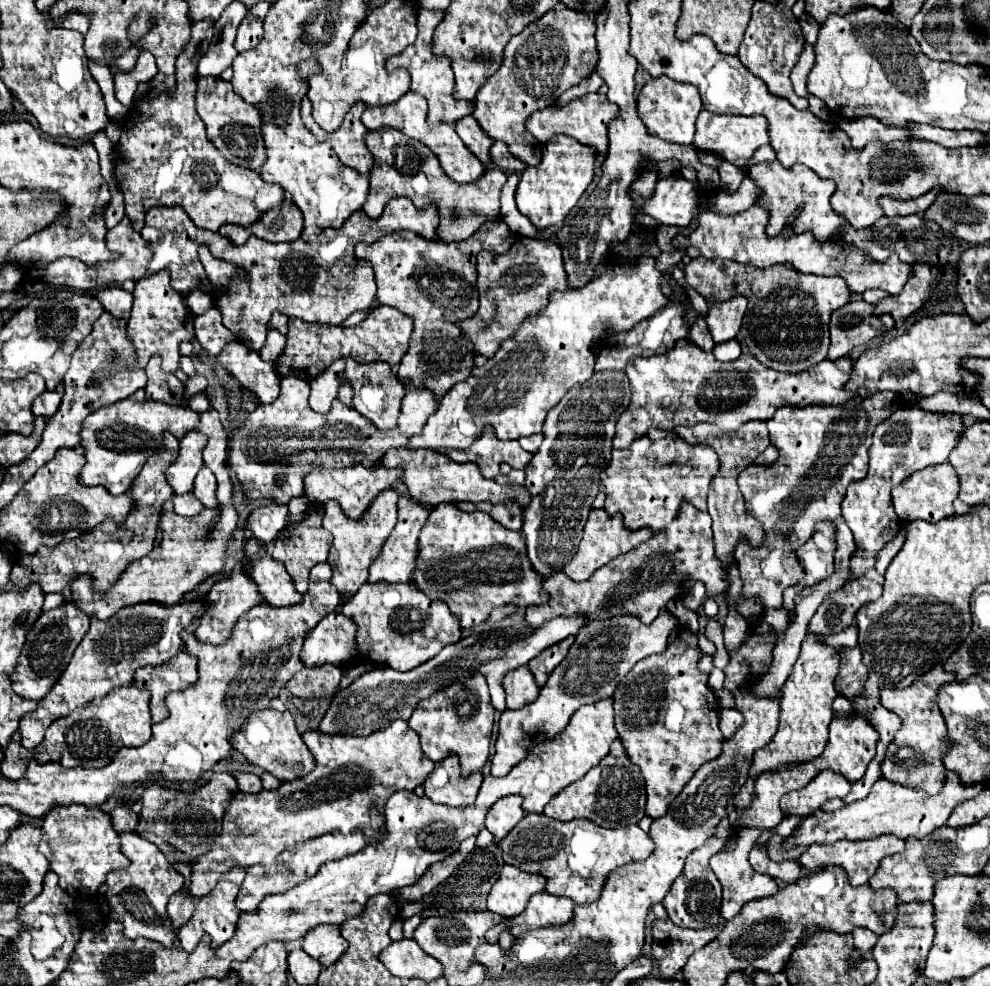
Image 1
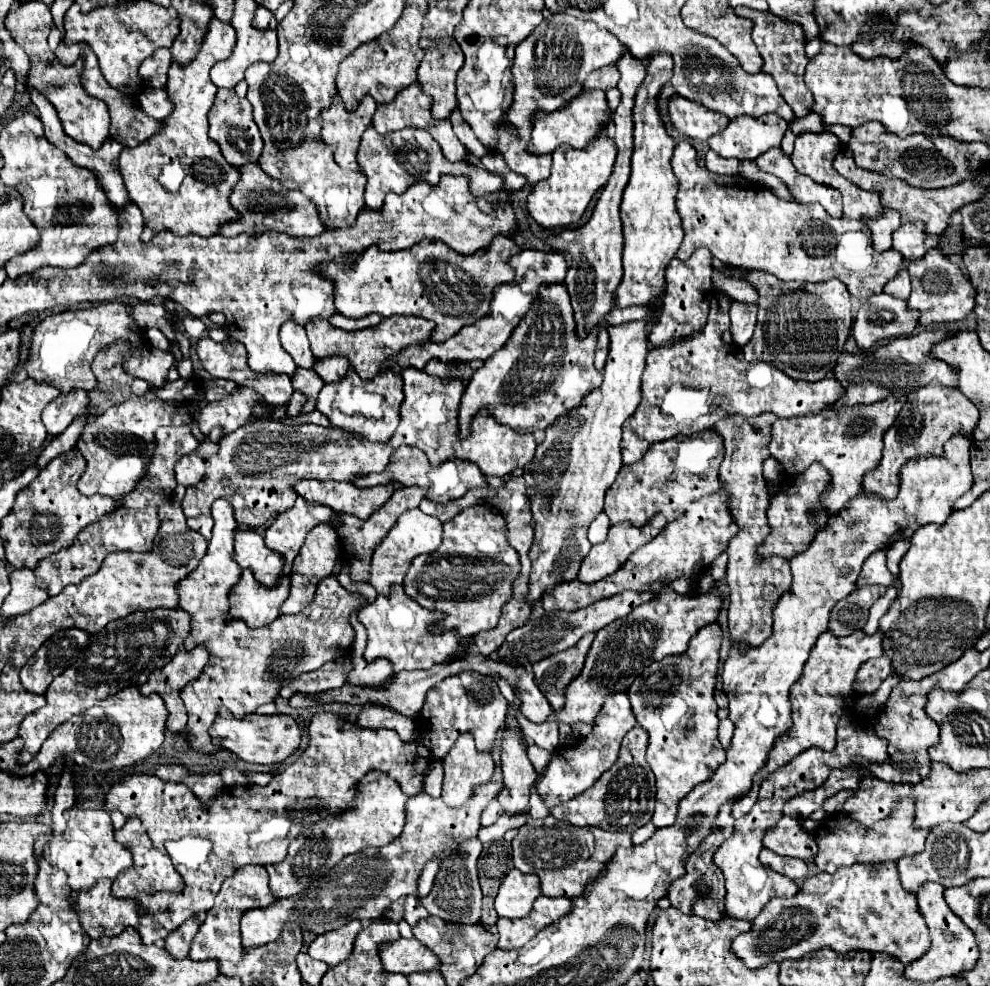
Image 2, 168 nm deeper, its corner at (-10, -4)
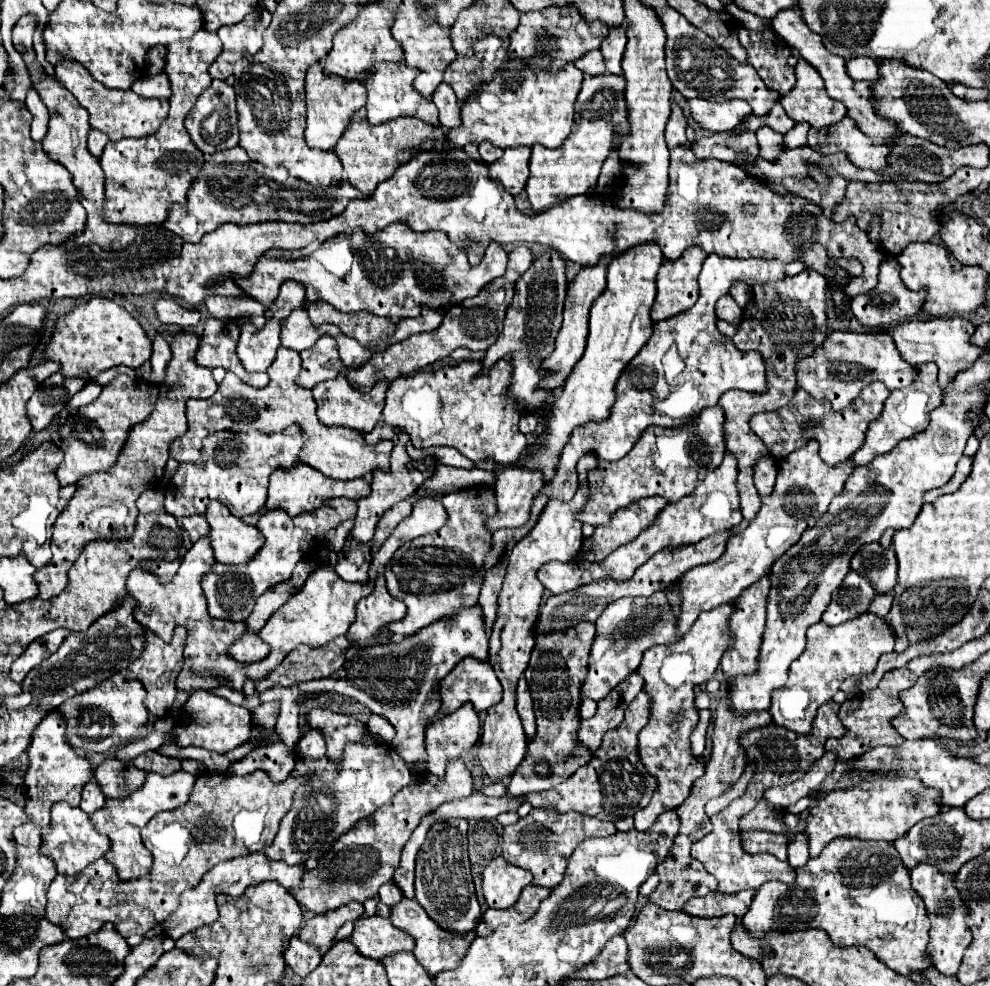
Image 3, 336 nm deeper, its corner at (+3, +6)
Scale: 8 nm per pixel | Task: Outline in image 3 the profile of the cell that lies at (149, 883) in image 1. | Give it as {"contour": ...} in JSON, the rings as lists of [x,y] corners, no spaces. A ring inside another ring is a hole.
{"contour":[[[175,772],[173,776],[161,776],[161,774],[147,774],[145,784],[133,792],[131,796],[123,800],[107,800],[105,806],[91,816],[91,822],[95,824],[97,832],[105,832],[111,840],[111,850],[105,854],[105,860],[111,862],[117,868],[117,876],[121,882],[135,880],[137,876],[147,876],[153,866],[151,852],[141,842],[141,828],[159,812],[159,810],[171,810],[181,806],[195,784],[195,776],[189,772]]]}

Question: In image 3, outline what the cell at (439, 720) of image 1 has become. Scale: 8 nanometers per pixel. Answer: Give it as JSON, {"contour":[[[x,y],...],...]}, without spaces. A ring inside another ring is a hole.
{"contour":[[[465,658],[465,660],[461,660],[461,662],[449,672],[449,676],[445,676],[445,680],[441,680],[441,684],[437,686],[437,694],[439,694],[439,698],[441,698],[441,706],[439,706],[437,714],[433,716],[431,724],[437,722],[437,720],[441,720],[441,718],[445,718],[445,716],[451,714],[451,712],[455,712],[457,708],[461,708],[461,706],[467,704],[467,702],[473,704],[473,708],[475,708],[477,714],[487,712],[493,704],[499,704],[499,700],[501,700],[501,684],[499,684],[493,668],[491,668],[487,662],[473,660],[473,658]]]}

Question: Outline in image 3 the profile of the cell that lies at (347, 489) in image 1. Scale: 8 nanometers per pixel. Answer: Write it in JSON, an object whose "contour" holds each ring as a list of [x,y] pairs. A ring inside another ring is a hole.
{"contour":[[[299,464],[299,466],[295,466],[289,472],[283,472],[283,470],[273,472],[273,476],[269,480],[267,508],[269,510],[273,510],[273,508],[285,508],[291,516],[295,516],[295,514],[301,514],[305,510],[315,510],[321,504],[325,504],[327,500],[331,500],[331,498],[345,496],[345,498],[351,498],[351,500],[359,500],[359,498],[369,496],[369,492],[371,492],[371,486],[363,478],[349,480],[349,482],[339,482],[339,480],[323,476],[321,472],[317,472],[315,468],[311,468],[307,464]]]}

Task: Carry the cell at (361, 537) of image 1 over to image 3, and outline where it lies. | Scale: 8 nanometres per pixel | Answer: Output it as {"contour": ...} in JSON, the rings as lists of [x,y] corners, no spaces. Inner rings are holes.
{"contour":[[[401,434],[401,436],[399,436],[399,442],[397,442],[397,446],[393,448],[390,455],[389,470],[375,470],[375,472],[373,472],[373,482],[371,482],[371,494],[369,494],[367,498],[357,500],[357,506],[359,506],[357,518],[355,518],[353,530],[349,532],[349,536],[351,536],[353,540],[357,540],[357,542],[369,542],[369,540],[373,538],[373,530],[375,530],[377,522],[381,520],[381,516],[385,514],[385,510],[387,510],[389,506],[393,506],[395,502],[399,502],[399,500],[403,500],[403,498],[409,498],[409,496],[423,484],[423,480],[427,480],[427,478],[433,474],[433,470],[427,470],[427,472],[407,470],[407,464],[411,462],[411,458],[409,458],[406,451],[407,440],[409,440],[407,434]]]}

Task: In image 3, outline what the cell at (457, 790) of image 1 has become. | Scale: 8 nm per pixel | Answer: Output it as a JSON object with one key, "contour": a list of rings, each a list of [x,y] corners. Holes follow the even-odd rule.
{"contour":[[[465,704],[451,716],[431,724],[425,734],[425,748],[429,756],[427,770],[443,780],[447,762],[467,754],[479,740],[479,726],[479,716],[473,712],[471,704]]]}

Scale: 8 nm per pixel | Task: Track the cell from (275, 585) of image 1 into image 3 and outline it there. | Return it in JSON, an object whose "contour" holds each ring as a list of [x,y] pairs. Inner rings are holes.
{"contour":[[[221,502],[207,506],[207,522],[211,526],[211,548],[221,564],[247,564],[263,546],[261,532],[235,518]]]}

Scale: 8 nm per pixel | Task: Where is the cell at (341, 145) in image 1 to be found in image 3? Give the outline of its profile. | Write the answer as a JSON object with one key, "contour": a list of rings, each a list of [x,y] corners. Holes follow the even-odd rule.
{"contour":[[[313,64],[305,78],[305,92],[307,92],[307,128],[305,138],[309,148],[317,150],[333,150],[333,144],[345,134],[349,128],[349,118],[353,112],[365,106],[365,86],[359,80],[347,82],[341,76],[325,76],[319,64]]]}

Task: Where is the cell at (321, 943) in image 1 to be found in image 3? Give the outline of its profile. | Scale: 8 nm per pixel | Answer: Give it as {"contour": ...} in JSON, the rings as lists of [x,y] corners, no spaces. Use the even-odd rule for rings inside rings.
{"contour":[[[349,902],[333,912],[313,916],[307,920],[305,928],[299,930],[299,938],[307,944],[313,944],[319,950],[331,948],[337,930],[347,922],[347,920],[357,920],[363,914],[363,906],[357,902]]]}

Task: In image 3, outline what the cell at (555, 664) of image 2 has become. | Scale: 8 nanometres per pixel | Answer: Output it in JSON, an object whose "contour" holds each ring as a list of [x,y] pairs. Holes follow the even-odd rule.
{"contour":[[[581,622],[577,626],[541,634],[535,640],[535,648],[531,652],[529,668],[525,670],[525,680],[529,684],[533,702],[535,702],[535,716],[537,716],[537,736],[535,742],[529,746],[529,754],[523,760],[523,764],[513,774],[507,796],[509,798],[521,798],[533,790],[547,790],[555,788],[559,782],[569,778],[579,766],[587,764],[591,754],[587,756],[573,756],[567,758],[577,748],[577,728],[579,728],[579,716],[577,708],[581,702],[579,686],[585,678],[587,670],[587,656],[589,648],[595,636],[595,624],[593,622]],[[545,762],[551,770],[549,776],[539,776],[535,772],[535,766]]]}

